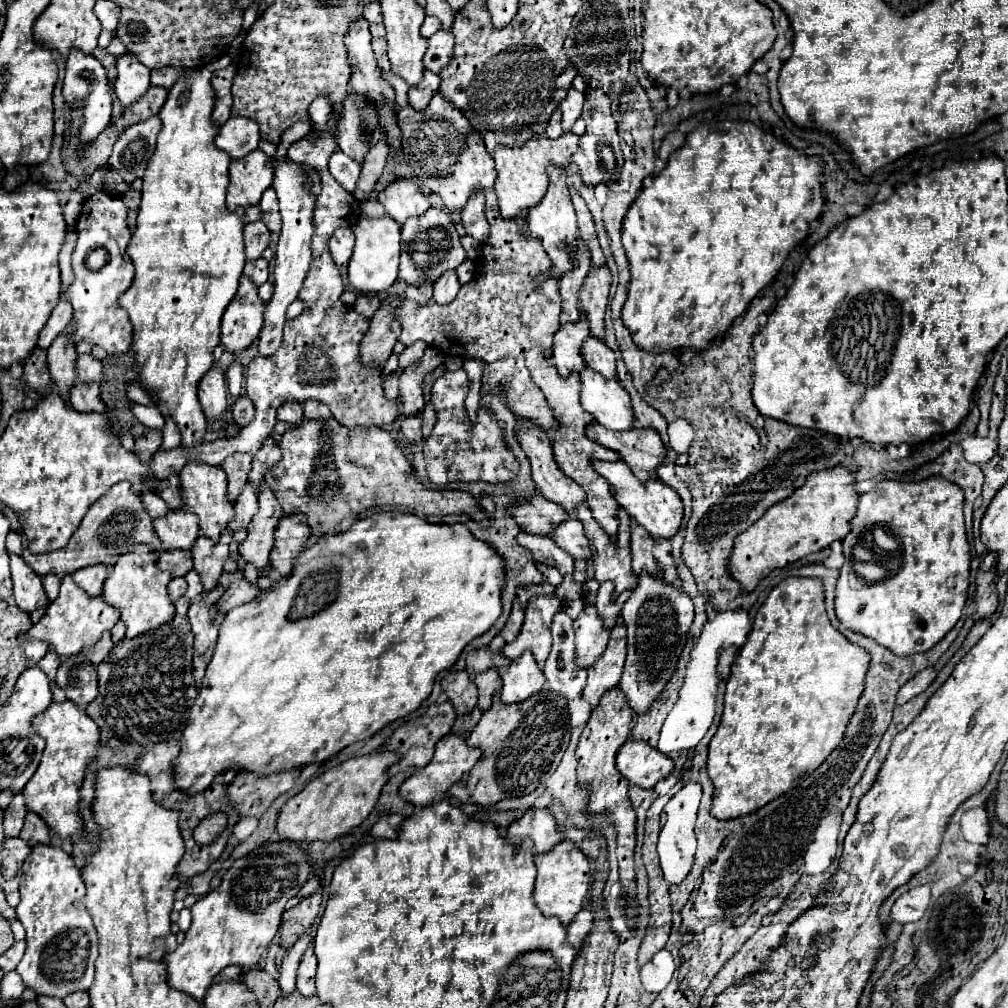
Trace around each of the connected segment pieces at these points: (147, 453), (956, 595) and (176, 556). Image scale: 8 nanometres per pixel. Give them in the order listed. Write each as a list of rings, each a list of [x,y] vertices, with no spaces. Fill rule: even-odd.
[[[148,430],[144,436],[136,438],[134,454],[136,454],[142,462],[148,462],[148,460],[156,454],[156,450],[160,448],[160,442],[162,442],[160,434],[162,434],[160,430]]]
[[[930,476],[920,482],[880,480],[870,492],[862,494],[858,514],[850,520],[852,530],[842,540],[846,560],[840,568],[840,578],[836,586],[838,620],[850,630],[876,640],[898,656],[930,650],[958,622],[968,594],[970,546],[966,540],[962,506],[964,490],[942,476]],[[876,526],[882,526],[896,540],[896,546],[892,550],[882,550],[874,544],[872,532]],[[860,540],[864,540],[868,550],[872,552],[870,560],[854,550]]]
[[[174,550],[174,552],[168,552],[168,554],[160,556],[156,566],[160,570],[168,570],[172,574],[172,578],[184,576],[188,570],[192,570],[192,556],[188,552]]]

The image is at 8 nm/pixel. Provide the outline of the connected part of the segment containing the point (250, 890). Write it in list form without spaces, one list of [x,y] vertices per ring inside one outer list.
[[[284,840],[268,842],[262,848],[252,850],[248,856],[236,860],[232,864],[232,868],[226,872],[222,884],[214,892],[202,896],[190,908],[192,924],[190,924],[188,932],[184,934],[184,942],[170,956],[164,958],[168,986],[182,990],[200,1002],[204,998],[208,986],[214,982],[214,976],[220,970],[224,970],[226,966],[236,964],[246,970],[246,968],[252,968],[254,964],[258,964],[262,952],[276,936],[286,902],[298,894],[298,888],[308,880],[308,876],[310,876],[310,858],[296,844],[290,844]]]

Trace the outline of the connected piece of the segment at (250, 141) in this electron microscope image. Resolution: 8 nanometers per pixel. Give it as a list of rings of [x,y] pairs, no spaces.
[[[244,116],[230,118],[224,126],[220,126],[218,136],[214,140],[214,144],[234,160],[244,158],[246,154],[256,150],[258,142],[260,142],[258,124]]]

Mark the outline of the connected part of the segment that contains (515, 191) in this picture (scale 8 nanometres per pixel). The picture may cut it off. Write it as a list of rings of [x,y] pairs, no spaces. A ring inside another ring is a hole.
[[[564,132],[560,138],[550,140],[546,134],[540,136],[532,136],[524,146],[520,148],[496,148],[494,150],[494,162],[496,162],[496,196],[498,196],[498,206],[500,206],[500,214],[506,220],[514,220],[518,218],[522,212],[526,212],[528,208],[536,206],[546,188],[548,188],[548,174],[546,168],[550,164],[564,168],[574,152],[578,148],[578,136],[572,132]]]

